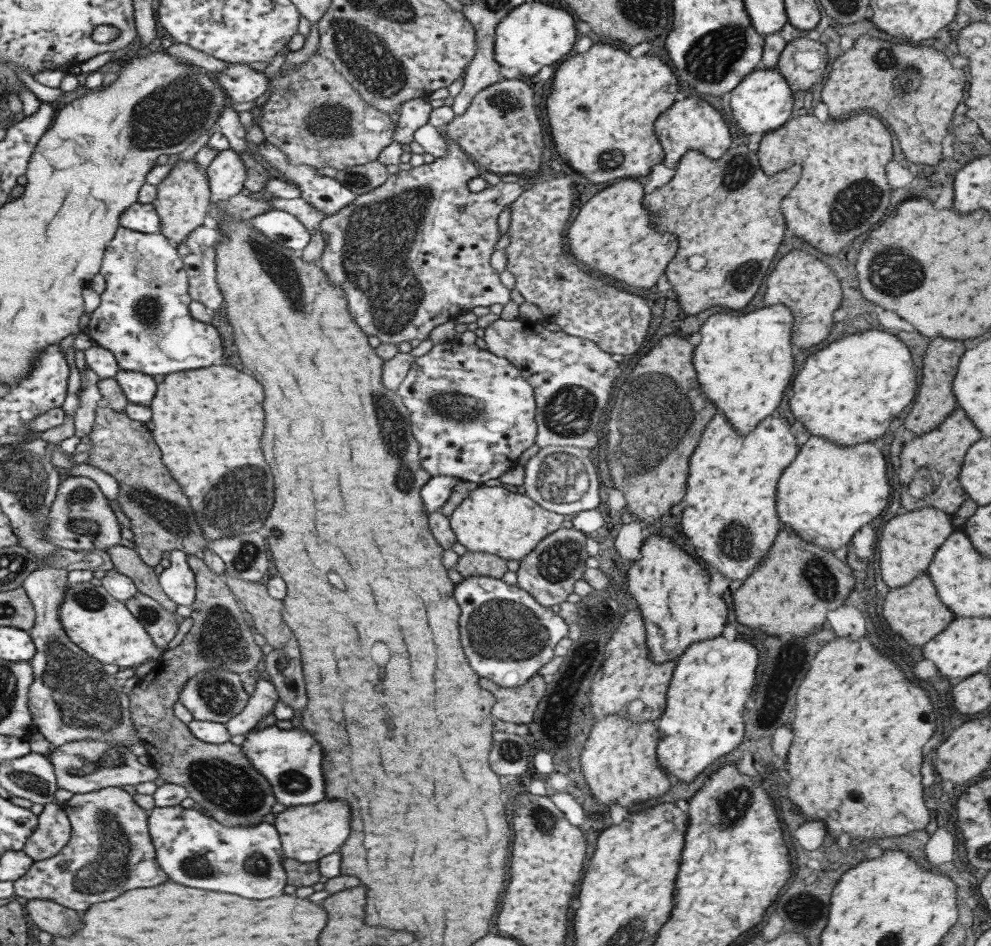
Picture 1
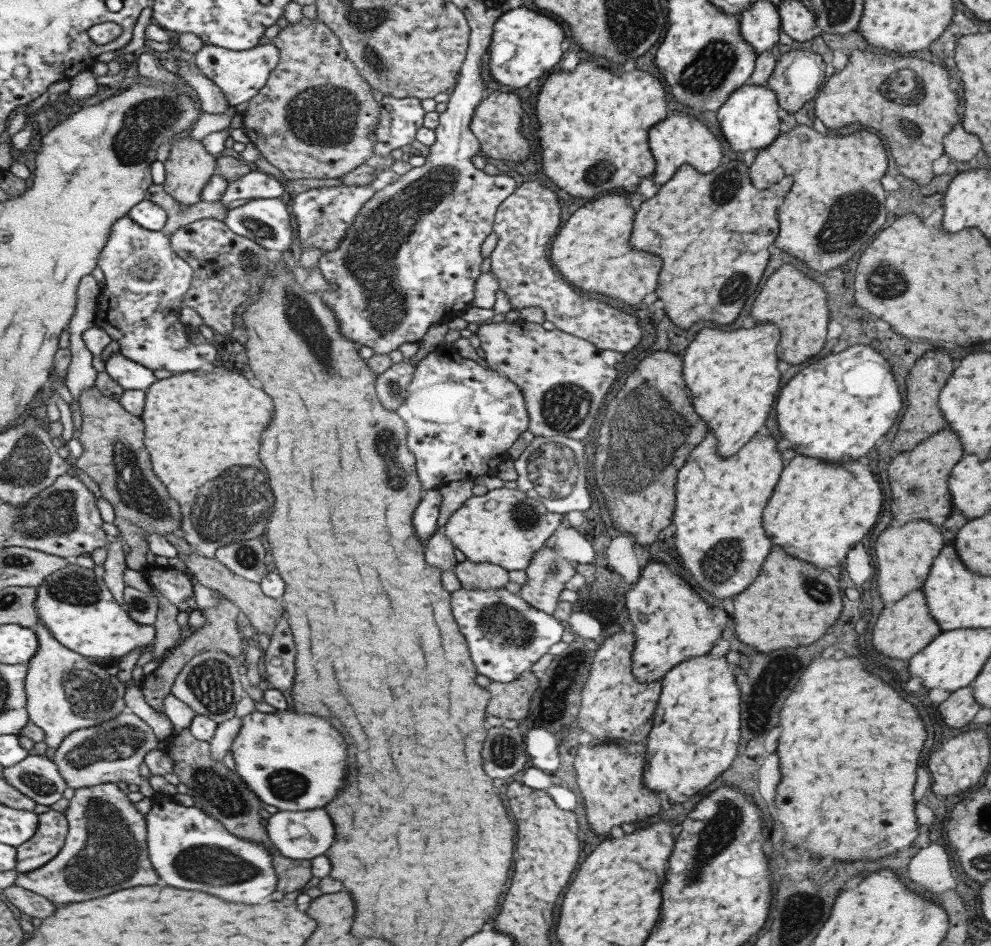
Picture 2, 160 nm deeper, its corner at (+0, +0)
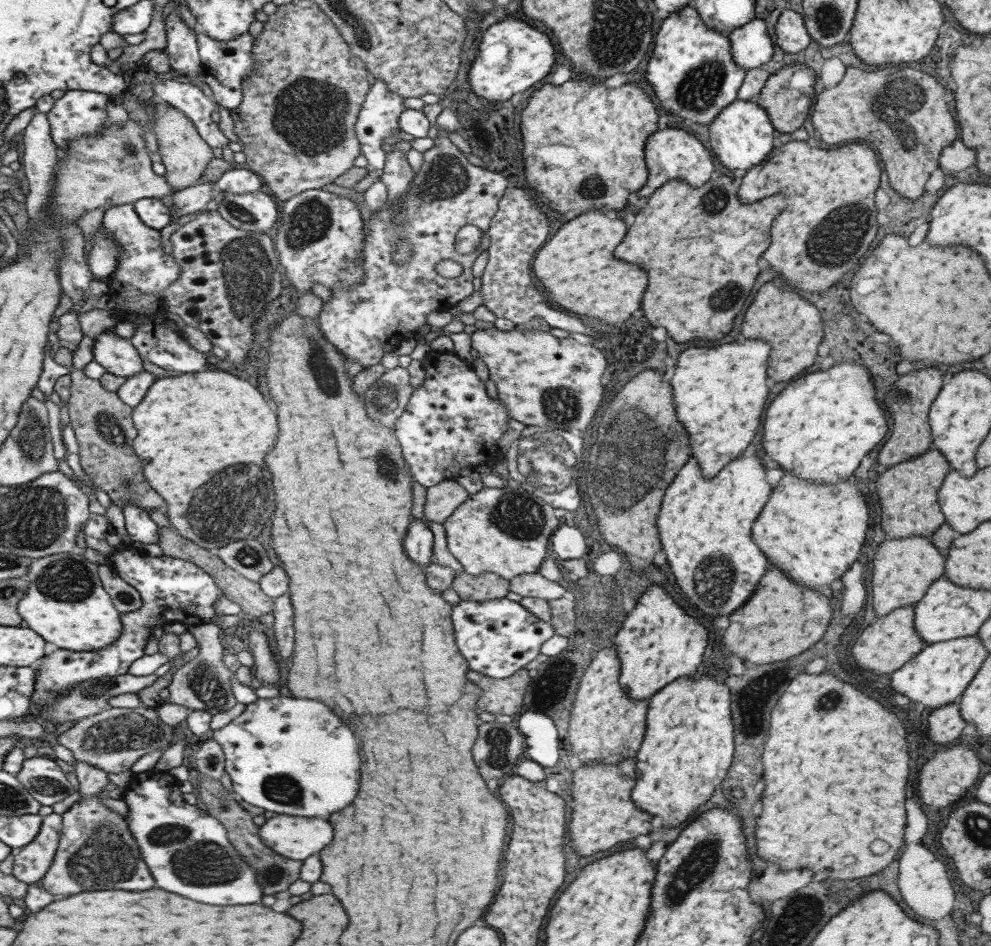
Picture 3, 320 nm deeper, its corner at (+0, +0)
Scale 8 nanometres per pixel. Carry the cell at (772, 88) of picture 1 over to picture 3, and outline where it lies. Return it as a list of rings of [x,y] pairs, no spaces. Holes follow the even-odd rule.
[[[735,99],[723,107],[721,112],[708,124],[707,136],[710,138],[709,150],[717,160],[729,170],[749,170],[762,160],[773,149],[774,128],[769,122],[767,113],[755,99]]]

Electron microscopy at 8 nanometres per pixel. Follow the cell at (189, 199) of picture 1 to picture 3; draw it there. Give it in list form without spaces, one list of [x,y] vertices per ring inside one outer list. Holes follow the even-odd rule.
[[[155,100],[151,127],[157,141],[157,153],[163,163],[167,184],[175,191],[197,185],[206,164],[213,158],[211,147],[197,134],[192,122],[169,103]]]

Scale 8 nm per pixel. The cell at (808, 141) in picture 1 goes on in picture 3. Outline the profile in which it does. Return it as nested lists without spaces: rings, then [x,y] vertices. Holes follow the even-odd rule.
[[[791,140],[773,148],[759,164],[745,172],[740,179],[736,195],[741,204],[751,204],[753,200],[782,194],[785,210],[771,224],[771,242],[761,256],[765,262],[781,276],[783,286],[799,288],[805,292],[822,292],[833,286],[847,270],[851,270],[863,256],[877,236],[875,224],[875,206],[873,192],[878,189],[881,170],[878,156],[875,156],[867,144],[845,144],[835,146],[833,150],[819,149],[814,143]]]

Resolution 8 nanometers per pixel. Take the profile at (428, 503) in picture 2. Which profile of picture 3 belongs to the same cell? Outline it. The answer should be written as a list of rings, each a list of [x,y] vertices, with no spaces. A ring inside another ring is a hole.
[[[419,519],[413,520],[403,540],[403,548],[409,560],[425,568],[431,562],[431,545],[432,533],[428,527]]]

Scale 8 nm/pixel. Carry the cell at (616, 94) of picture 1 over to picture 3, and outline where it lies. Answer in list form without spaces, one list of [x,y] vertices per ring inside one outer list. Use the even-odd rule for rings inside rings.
[[[587,80],[565,81],[558,86],[545,83],[531,93],[525,108],[519,112],[521,144],[525,144],[521,150],[525,187],[535,196],[545,198],[553,212],[565,212],[569,218],[589,209],[613,214],[627,204],[625,198],[628,194],[638,191],[647,181],[644,144],[647,137],[657,130],[657,112],[649,96],[636,85],[623,83],[609,89],[601,84]]]

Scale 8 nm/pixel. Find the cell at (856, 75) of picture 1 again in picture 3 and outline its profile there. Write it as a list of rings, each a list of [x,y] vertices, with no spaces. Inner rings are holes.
[[[883,65],[877,71],[865,72],[855,67],[847,67],[841,80],[831,88],[824,88],[813,105],[811,124],[825,144],[829,146],[845,145],[845,142],[867,142],[875,144],[879,160],[883,162],[883,170],[887,176],[887,183],[902,198],[909,198],[914,202],[923,194],[923,184],[929,174],[938,168],[940,152],[957,138],[957,126],[953,116],[943,102],[943,88],[927,74],[917,72],[913,68]]]

